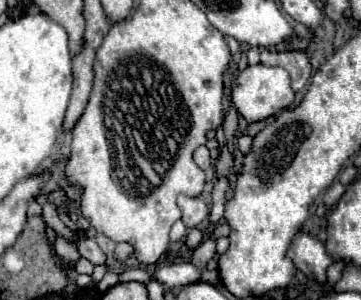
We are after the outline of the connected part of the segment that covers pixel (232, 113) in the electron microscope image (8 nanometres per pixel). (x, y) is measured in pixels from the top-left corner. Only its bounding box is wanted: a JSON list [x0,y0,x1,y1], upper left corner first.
[222,103,238,156]

